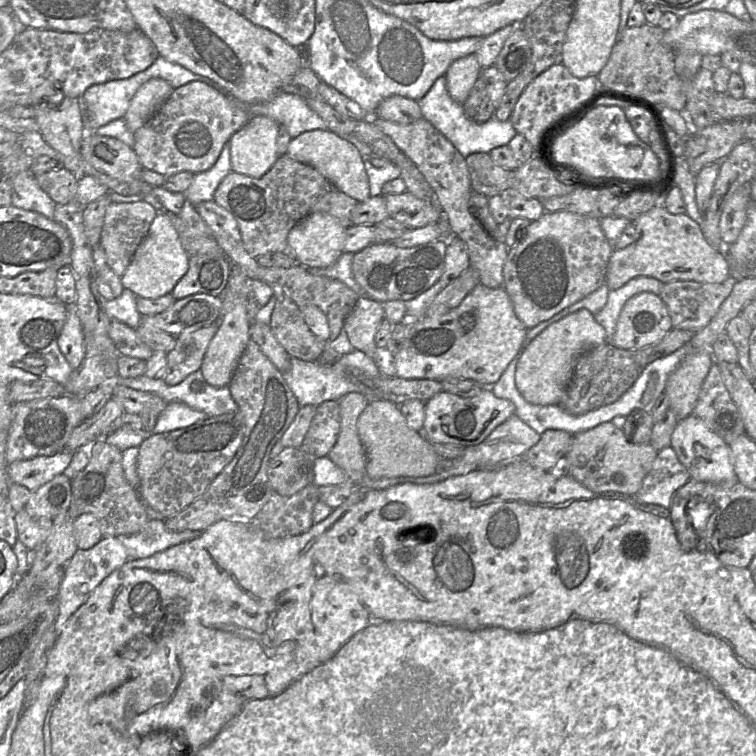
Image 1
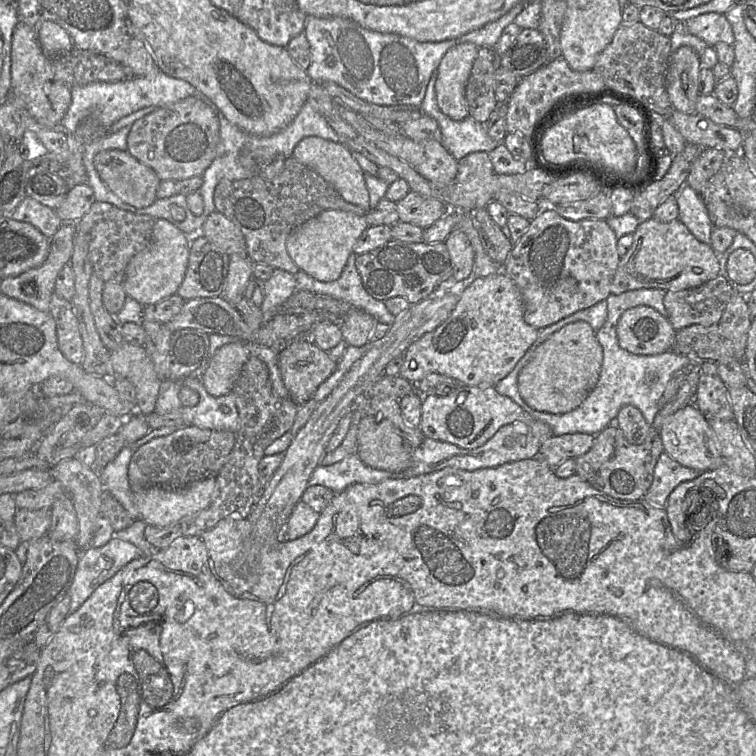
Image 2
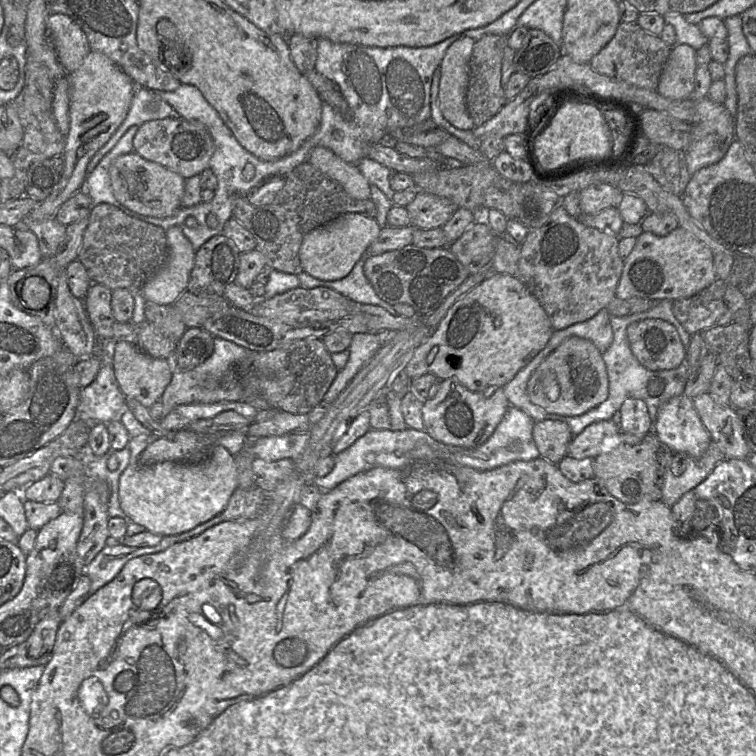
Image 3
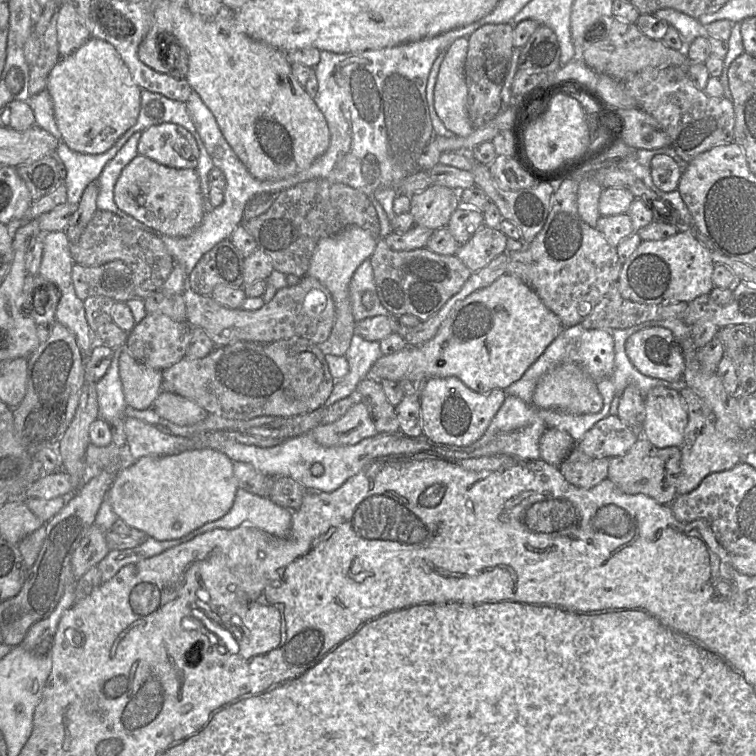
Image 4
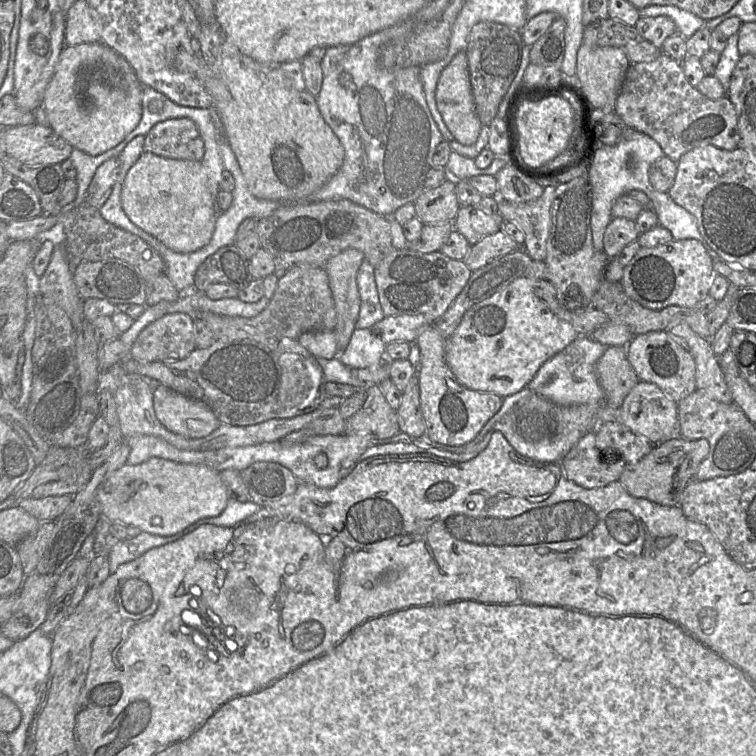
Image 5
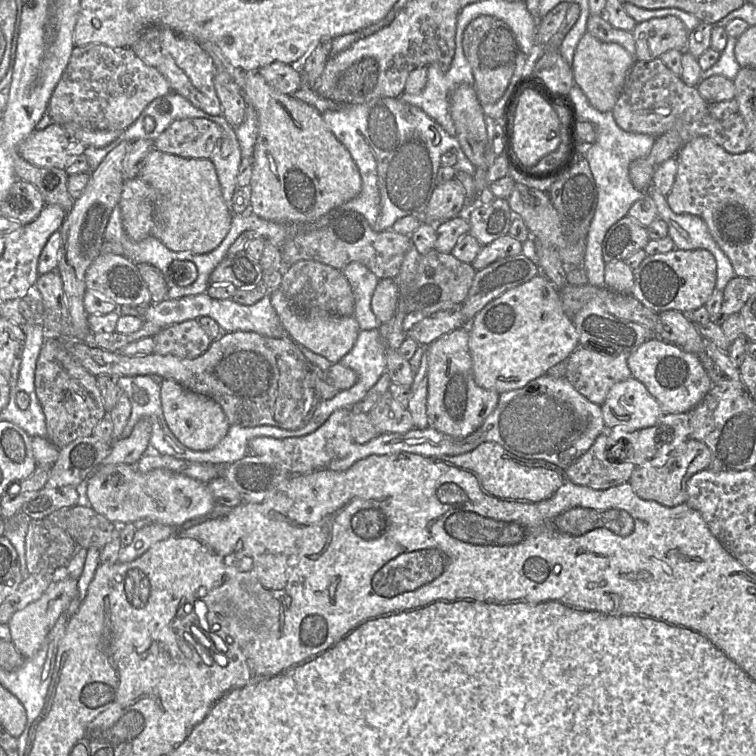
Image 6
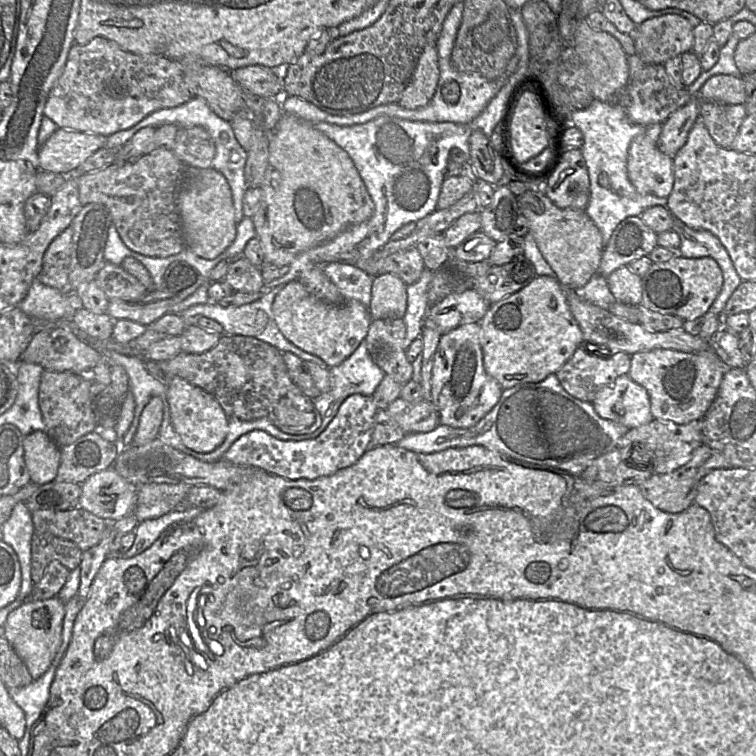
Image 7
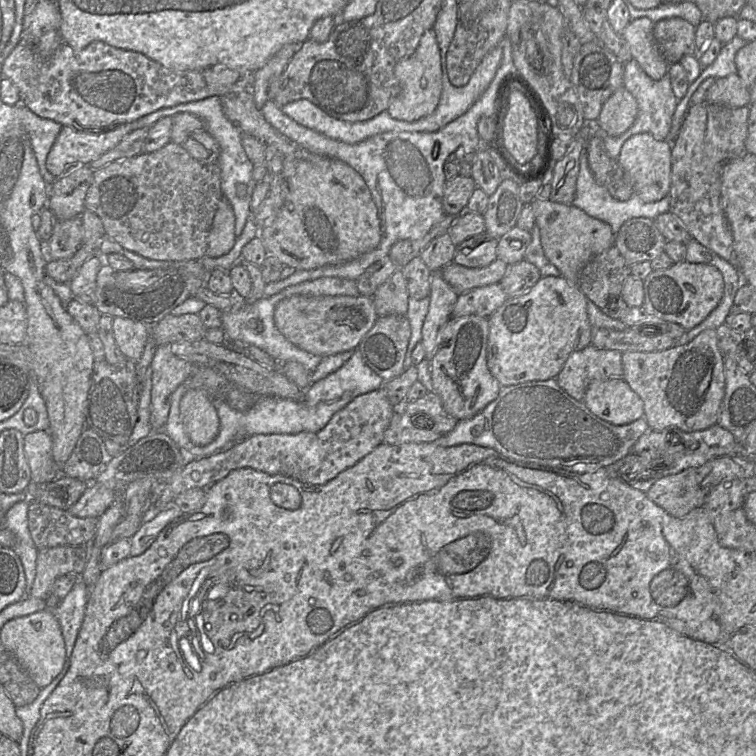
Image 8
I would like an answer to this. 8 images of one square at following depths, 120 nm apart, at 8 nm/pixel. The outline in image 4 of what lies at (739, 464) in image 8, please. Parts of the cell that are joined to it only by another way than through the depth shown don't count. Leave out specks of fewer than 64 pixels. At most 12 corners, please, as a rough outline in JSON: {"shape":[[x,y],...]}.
{"shape":[[641,435],[608,461],[623,493],[662,505],[677,497],[679,447],[660,449]]}

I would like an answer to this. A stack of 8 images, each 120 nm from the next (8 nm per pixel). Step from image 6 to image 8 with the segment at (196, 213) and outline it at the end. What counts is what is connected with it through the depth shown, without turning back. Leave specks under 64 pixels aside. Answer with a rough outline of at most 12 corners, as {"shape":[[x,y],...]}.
{"shape":[[222,195],[208,235],[206,256],[233,248],[235,214]]}

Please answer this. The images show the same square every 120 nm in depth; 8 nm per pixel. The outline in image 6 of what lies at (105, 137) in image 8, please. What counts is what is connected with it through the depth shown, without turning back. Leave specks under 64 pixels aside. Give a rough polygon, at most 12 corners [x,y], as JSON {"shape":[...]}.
{"shape":[[52,123],[35,129],[19,154],[37,167],[65,170],[86,145]]}

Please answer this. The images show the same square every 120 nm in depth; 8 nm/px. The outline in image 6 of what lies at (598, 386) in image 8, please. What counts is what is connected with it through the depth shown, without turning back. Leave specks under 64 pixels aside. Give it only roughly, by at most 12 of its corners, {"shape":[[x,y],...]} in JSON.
{"shape":[[633,377],[600,406],[606,430],[649,428],[664,415]]}

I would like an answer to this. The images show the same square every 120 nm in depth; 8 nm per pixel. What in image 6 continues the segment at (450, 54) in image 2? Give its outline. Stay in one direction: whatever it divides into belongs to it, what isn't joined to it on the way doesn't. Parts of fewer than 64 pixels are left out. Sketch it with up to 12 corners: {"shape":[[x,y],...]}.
{"shape":[[458,85],[450,114],[470,162],[488,170],[497,155],[474,87]]}

